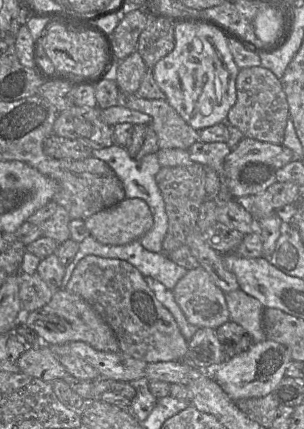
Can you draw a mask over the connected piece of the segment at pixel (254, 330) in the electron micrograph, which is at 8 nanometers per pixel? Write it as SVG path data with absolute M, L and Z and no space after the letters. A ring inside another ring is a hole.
M241 289L225 293L230 320L242 326L254 344L267 339L263 328L263 305Z

